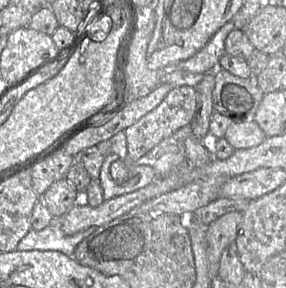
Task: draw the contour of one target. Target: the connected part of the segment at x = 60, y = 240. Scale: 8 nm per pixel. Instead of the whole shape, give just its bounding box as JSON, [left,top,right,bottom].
[17,221,98,257]

